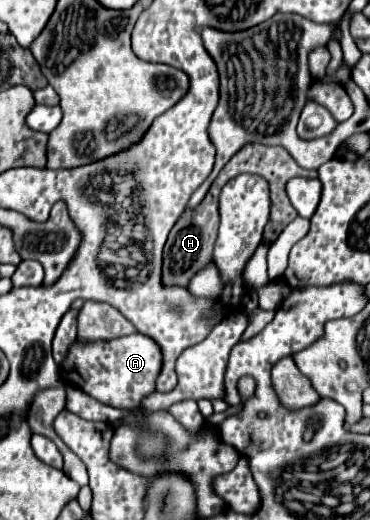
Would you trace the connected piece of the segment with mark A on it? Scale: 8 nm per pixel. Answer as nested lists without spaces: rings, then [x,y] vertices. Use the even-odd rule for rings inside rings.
[[[133,333],[133,335],[109,339],[109,341],[75,341],[69,347],[69,353],[65,355],[65,361],[59,363],[59,375],[63,383],[81,389],[83,393],[91,395],[93,399],[105,405],[111,405],[117,409],[133,409],[133,411],[139,407],[145,395],[155,391],[155,379],[159,371],[161,371],[161,349],[155,341],[151,341],[141,333]]]

